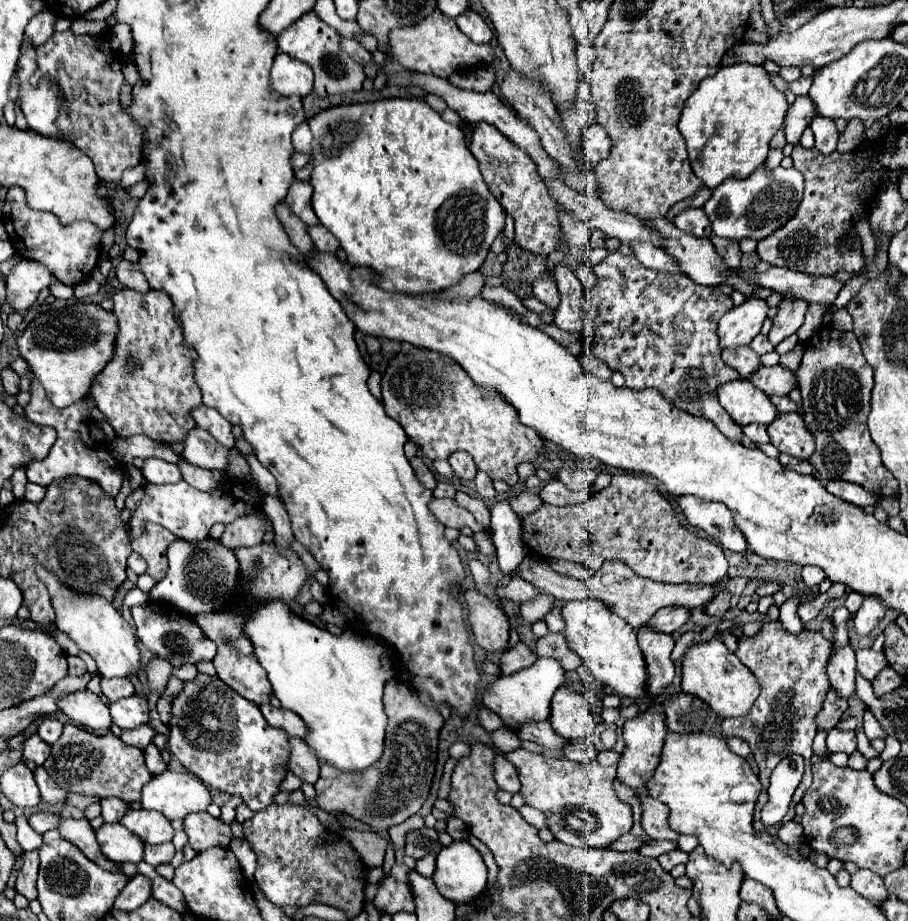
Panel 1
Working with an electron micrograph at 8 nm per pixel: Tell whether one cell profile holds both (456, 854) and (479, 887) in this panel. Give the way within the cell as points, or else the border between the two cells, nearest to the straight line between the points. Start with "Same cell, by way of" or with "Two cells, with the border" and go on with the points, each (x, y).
Same cell, by way of (462, 869)

